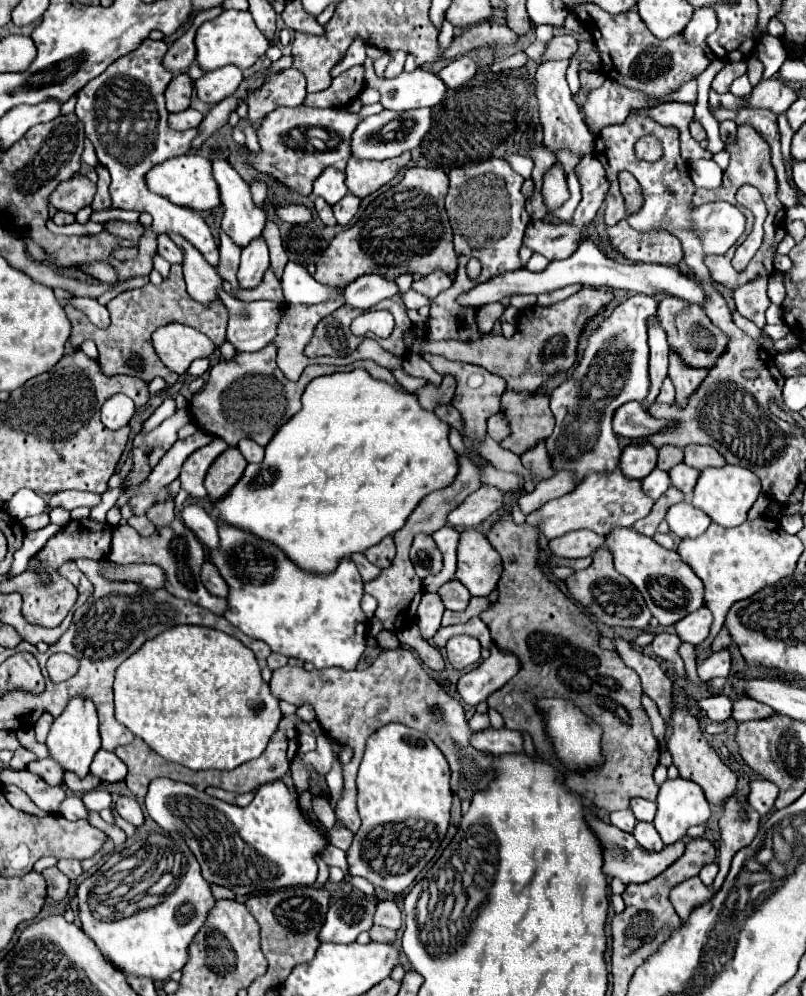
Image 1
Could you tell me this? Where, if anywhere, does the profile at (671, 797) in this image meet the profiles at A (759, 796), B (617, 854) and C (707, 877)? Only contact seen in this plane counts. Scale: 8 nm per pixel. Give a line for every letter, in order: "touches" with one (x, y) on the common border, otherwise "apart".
A: apart
B: touches (674, 842)
C: apart

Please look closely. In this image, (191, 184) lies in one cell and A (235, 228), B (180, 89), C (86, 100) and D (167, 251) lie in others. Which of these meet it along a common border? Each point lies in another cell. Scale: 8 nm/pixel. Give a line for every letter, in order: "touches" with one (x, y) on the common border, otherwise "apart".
A: touches (215, 181)
B: apart
C: touches (161, 194)
D: apart

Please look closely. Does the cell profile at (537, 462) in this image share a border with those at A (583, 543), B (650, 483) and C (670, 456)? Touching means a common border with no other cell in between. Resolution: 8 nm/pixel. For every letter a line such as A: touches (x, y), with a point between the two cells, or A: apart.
A: apart
B: apart
C: apart

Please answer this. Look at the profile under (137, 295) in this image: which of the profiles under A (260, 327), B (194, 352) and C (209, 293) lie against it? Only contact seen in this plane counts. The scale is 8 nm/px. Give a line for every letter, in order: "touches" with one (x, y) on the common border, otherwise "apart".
A: touches (228, 317)
B: touches (183, 324)
C: touches (189, 293)

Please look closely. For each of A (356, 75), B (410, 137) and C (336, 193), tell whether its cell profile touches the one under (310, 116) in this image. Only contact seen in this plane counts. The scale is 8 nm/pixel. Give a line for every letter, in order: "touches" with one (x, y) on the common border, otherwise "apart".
A: touches (324, 107)
B: touches (350, 138)
C: touches (321, 173)

